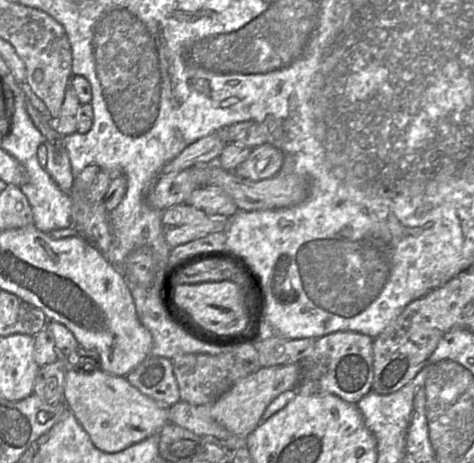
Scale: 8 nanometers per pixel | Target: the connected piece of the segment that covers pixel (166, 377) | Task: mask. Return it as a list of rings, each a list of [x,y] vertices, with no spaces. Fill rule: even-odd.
[[[149,355],[125,377],[161,406],[169,407],[180,400],[173,364],[168,358]]]

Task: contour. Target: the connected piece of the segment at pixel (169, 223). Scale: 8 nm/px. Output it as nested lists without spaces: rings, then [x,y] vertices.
[[[180,203],[162,212],[161,221],[166,243],[170,248],[226,231],[230,217],[210,216],[189,204]]]

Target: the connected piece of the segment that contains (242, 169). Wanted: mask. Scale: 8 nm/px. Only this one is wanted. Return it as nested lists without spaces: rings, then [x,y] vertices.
[[[270,143],[252,148],[248,157],[235,169],[243,178],[260,181],[277,175],[283,165],[285,154]]]

